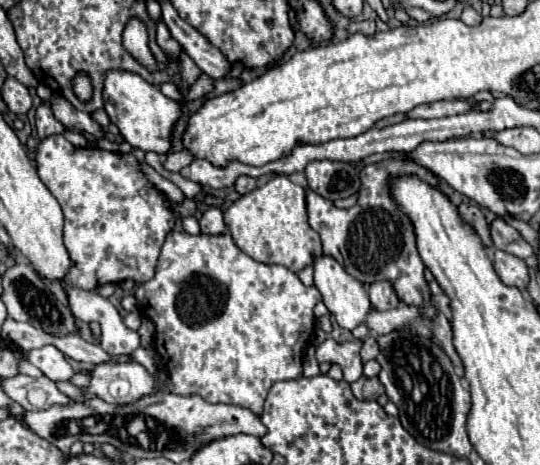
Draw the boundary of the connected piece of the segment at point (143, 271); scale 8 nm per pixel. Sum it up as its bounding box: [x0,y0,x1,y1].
[35,135,177,291]

